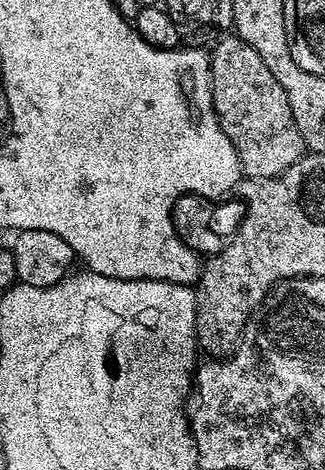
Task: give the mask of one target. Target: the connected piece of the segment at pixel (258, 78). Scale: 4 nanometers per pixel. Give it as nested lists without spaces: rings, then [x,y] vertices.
[[[224,36],[213,46],[216,47],[210,50],[212,107],[222,132],[226,132],[230,144],[234,144],[234,152],[238,152],[243,177],[248,180],[277,178],[306,153],[294,112],[290,112],[290,100],[286,100],[282,84],[274,80],[274,72],[266,68],[262,56],[258,56],[250,44],[235,36]]]

